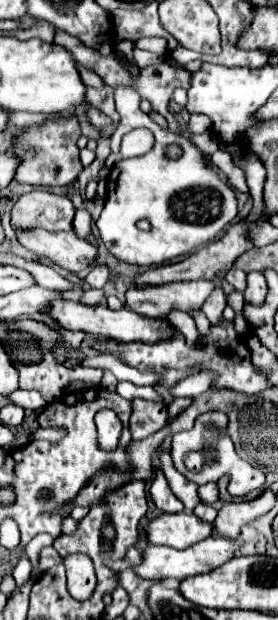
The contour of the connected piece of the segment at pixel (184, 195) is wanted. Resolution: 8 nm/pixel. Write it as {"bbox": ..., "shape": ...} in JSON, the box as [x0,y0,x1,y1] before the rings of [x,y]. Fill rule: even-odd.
{"bbox":[96,87,238,265],"shape":[[[116,87],[116,111],[120,113],[120,125],[112,133],[112,151],[120,151],[122,137],[138,127],[146,127],[154,133],[154,147],[138,157],[120,159],[108,175],[108,193],[104,209],[96,221],[102,243],[118,259],[136,265],[162,265],[176,257],[192,253],[196,247],[212,241],[236,215],[238,199],[236,191],[212,169],[204,153],[188,139],[174,135],[172,131],[160,129],[150,115],[140,109],[140,95],[134,95],[130,87]],[[180,143],[184,155],[176,161],[166,157],[166,147]],[[148,219],[152,231],[140,231],[136,223]]]}

